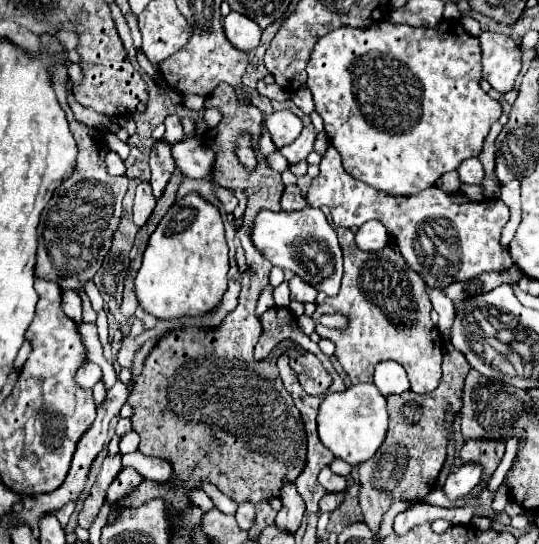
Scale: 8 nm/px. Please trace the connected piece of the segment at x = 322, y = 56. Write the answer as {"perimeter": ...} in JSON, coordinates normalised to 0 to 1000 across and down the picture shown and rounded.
{"perimeter":[[[822,35],[811,50],[766,50],[766,46],[751,46],[751,42],[725,42],[714,39],[707,46],[688,46],[677,53],[659,53],[659,50],[633,50],[622,53],[614,61],[607,61],[603,68],[596,68],[584,79],[584,90],[577,97],[577,108],[570,116],[570,160],[581,171],[581,186],[584,186],[584,204],[599,215],[603,226],[603,244],[614,259],[614,267],[622,267],[622,274],[633,285],[636,296],[636,311],[655,322],[662,333],[673,333],[696,347],[707,347],[722,358],[774,358],[781,351],[788,351],[792,344],[807,340],[811,329],[818,322],[826,322],[829,314],[848,311],[863,292],[870,289],[885,289],[896,274],[896,259],[911,237],[911,230],[929,215],[933,197],[926,186],[911,182],[907,171],[900,171],[892,164],[892,79],[885,68],[870,64],[855,39],[848,35]]]}

